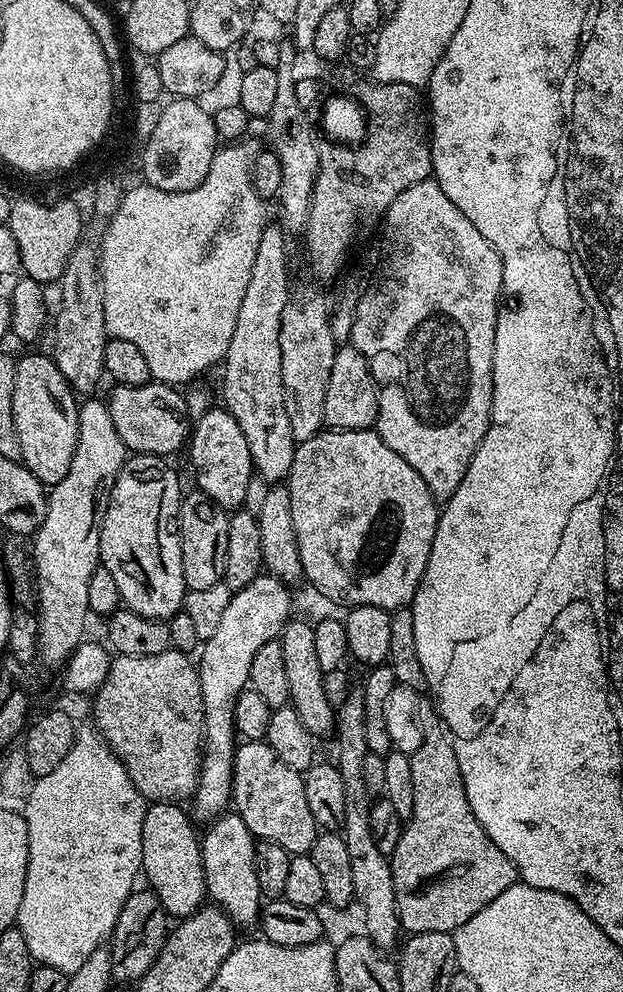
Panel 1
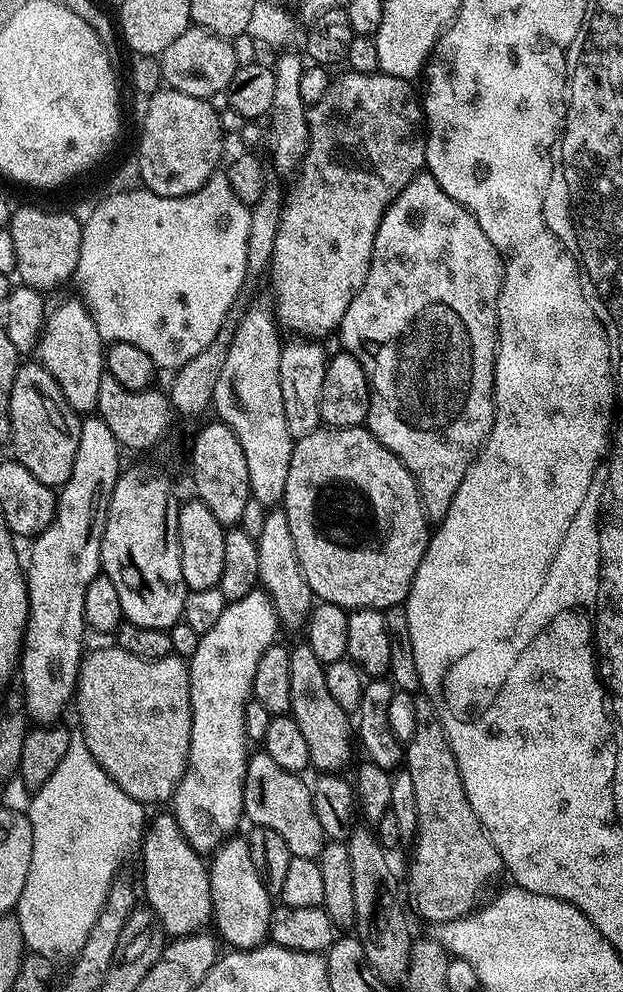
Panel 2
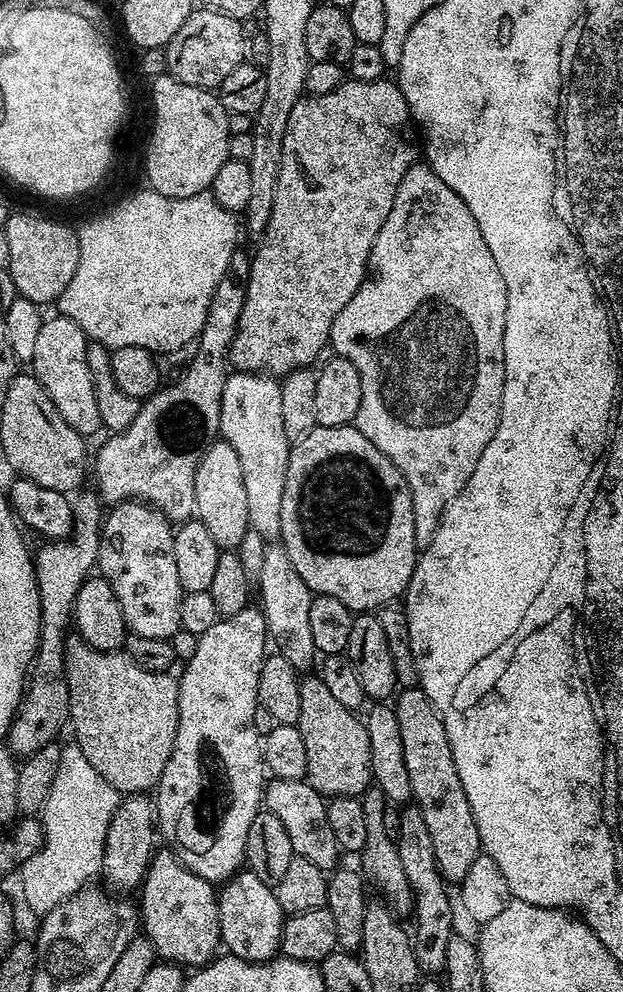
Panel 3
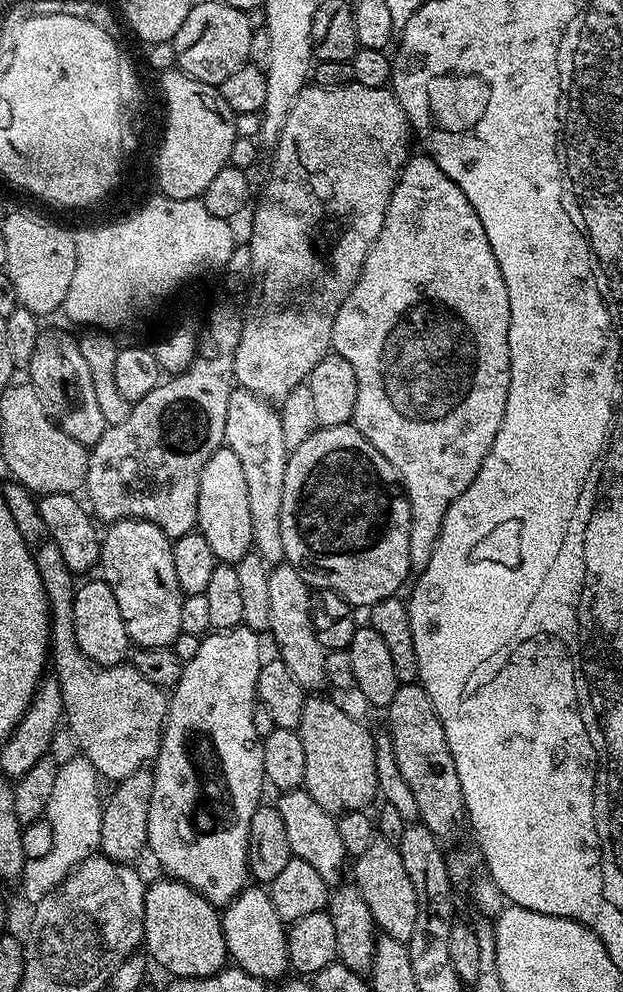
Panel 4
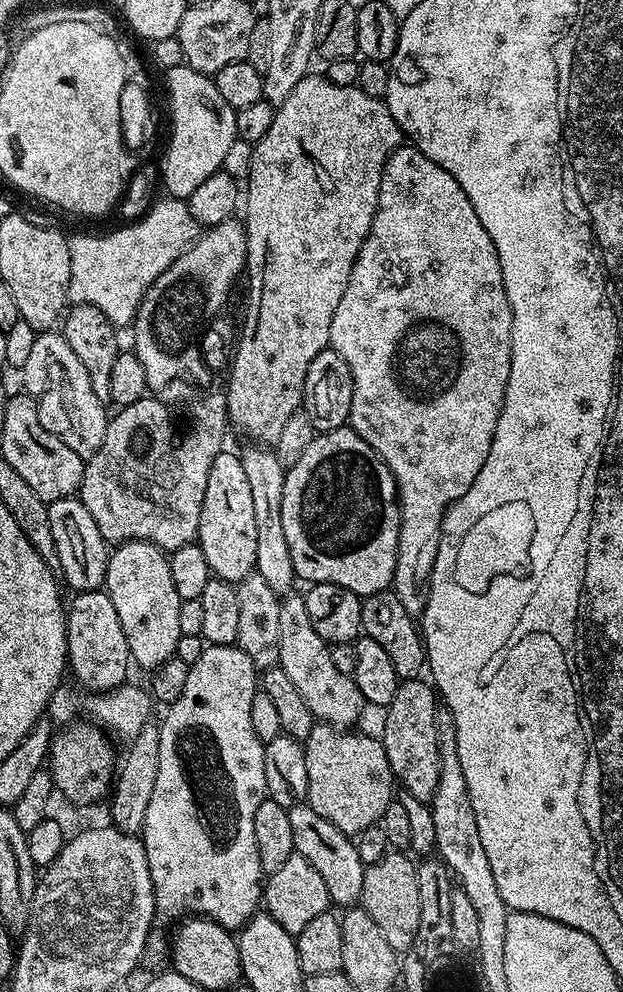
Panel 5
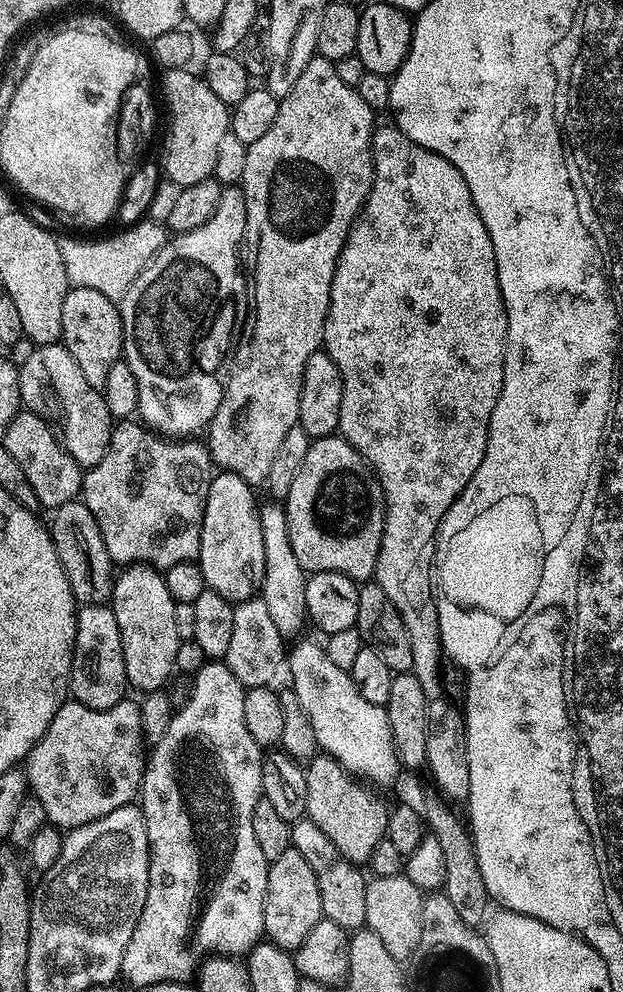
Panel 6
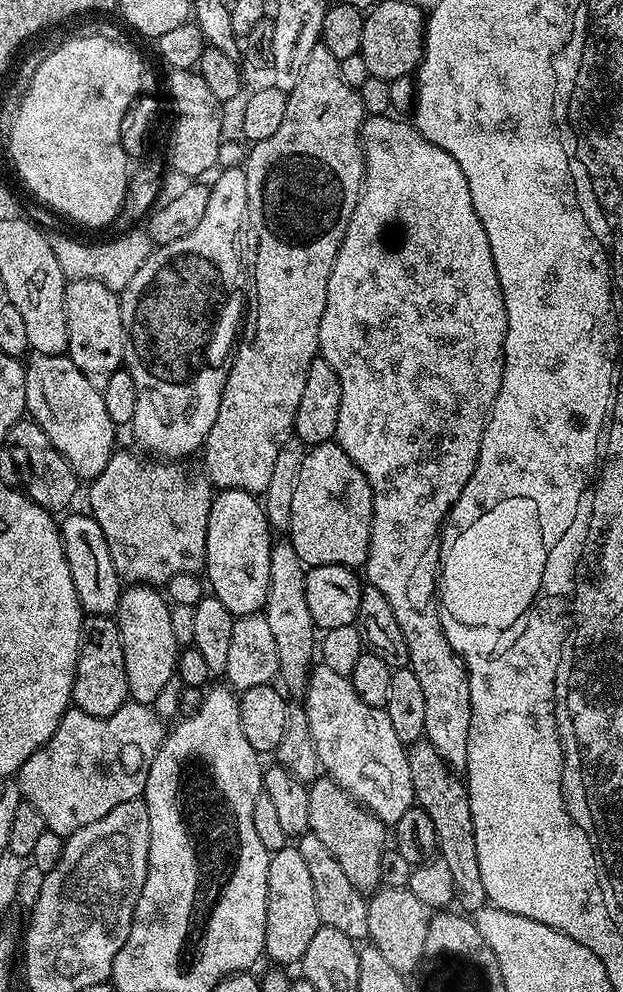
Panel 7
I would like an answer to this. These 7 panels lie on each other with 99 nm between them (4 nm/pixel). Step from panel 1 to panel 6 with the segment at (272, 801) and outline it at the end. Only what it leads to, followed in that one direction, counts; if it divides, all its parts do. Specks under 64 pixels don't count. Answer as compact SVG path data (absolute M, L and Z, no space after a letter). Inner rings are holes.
M301 818L292 824L292 847L306 858L310 870L314 870L314 878L318 878L318 894L322 894L323 919L342 926L348 933L366 925L366 886L368 880L361 865L351 864L338 852L338 846L314 826L314 822ZM362 872L362 873L360 873ZM364 875L364 876L363 876Z

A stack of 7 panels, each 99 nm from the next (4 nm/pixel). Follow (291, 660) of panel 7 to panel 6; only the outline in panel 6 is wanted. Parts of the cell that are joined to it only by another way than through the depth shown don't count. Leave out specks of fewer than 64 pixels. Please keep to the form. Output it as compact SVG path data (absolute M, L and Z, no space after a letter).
M261 503L259 505L260 521L262 522L262 550L266 550L266 570L264 580L260 583L258 596L259 599L266 602L274 626L278 626L283 636L292 638L308 620L306 610L308 576L298 562L298 557L294 555L294 546L290 546L290 526L286 522L283 503L270 503L274 504Z

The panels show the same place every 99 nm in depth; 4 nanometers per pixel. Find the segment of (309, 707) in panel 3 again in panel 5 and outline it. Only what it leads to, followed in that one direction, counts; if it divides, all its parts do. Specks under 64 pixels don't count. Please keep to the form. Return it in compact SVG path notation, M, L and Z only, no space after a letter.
M316 722L302 743L306 754L307 804L326 822L338 826L342 834L355 838L362 830L379 824L386 806L394 803L394 792L392 796L393 774L383 739L352 731L356 730Z

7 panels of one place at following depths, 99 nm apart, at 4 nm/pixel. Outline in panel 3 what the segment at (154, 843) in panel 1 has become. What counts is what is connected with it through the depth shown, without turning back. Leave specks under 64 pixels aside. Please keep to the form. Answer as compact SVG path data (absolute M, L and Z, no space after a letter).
M157 851L153 855L152 863L148 866L148 875L144 877L144 883L138 892L140 895L138 916L142 921L142 932L154 946L156 955L161 961L177 966L189 964L189 969L195 970L211 964L217 955L216 947L219 949L222 944L216 905L218 892L213 881L203 880L198 874L189 870L178 857L173 856L171 851L163 851Z

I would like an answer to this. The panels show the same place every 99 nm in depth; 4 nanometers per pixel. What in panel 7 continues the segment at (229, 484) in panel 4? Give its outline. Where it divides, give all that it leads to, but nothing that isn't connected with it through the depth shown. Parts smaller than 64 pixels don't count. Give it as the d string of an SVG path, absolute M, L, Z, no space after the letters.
M225 488L213 495L206 530L206 584L232 617L263 613L270 594L273 543L274 532L268 526L263 503L253 493Z

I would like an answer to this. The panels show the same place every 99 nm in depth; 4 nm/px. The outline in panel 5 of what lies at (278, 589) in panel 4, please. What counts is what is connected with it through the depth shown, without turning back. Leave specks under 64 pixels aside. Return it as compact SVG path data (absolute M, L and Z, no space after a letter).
M288 594L281 599L278 610L278 667L286 670L290 682L302 694L306 706L310 706L313 717L317 721L337 726L352 726L360 716L360 708L365 707L362 694L356 681L351 676L342 674L338 666L334 666L332 649L325 640L318 638L314 626L310 626L310 614L306 614L306 602L303 595Z

